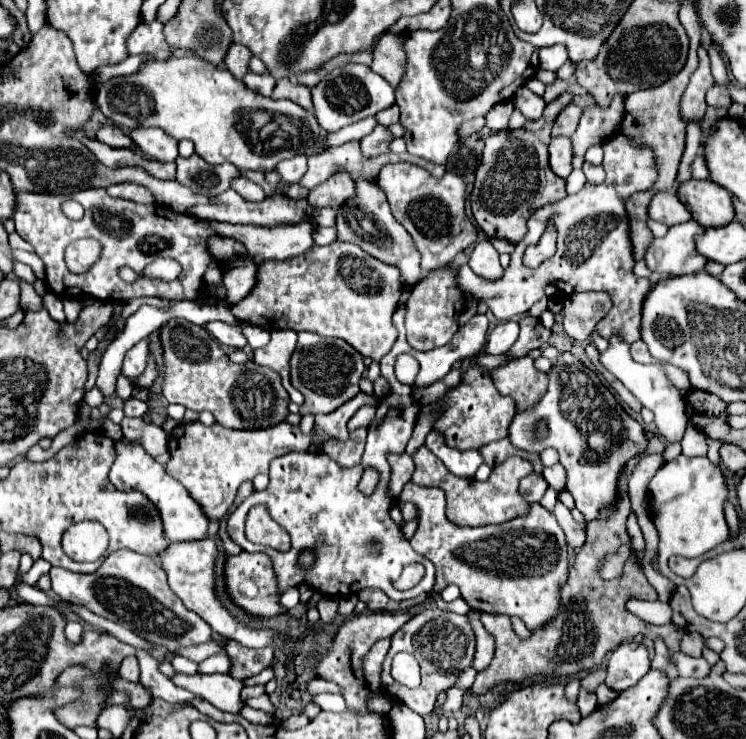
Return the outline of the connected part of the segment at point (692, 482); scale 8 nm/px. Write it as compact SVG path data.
M678 455L674 461L664 463L648 485L648 495L652 501L652 523L658 529L658 567L664 577L674 585L684 585L684 579L674 575L668 567L668 559L678 557L700 557L722 541L728 539L728 525L724 521L724 501L726 483L722 471L714 467L708 457L684 457Z

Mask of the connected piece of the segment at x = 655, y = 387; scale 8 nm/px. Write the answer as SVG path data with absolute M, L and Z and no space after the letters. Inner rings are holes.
M614 333L608 339L608 349L600 353L600 363L616 377L620 379L628 391L646 407L654 413L656 417L656 427L669 443L680 442L684 436L688 417L686 417L686 409L684 409L684 399L680 395L680 391L668 381L668 377L664 375L664 371L660 367L652 367L652 365L640 365L630 357L630 345L622 339L622 335Z

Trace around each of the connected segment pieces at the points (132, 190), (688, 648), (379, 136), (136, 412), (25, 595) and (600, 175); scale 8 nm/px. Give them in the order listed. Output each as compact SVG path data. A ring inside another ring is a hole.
M124 181L124 183L108 187L108 193L112 197L122 197L122 199L136 201L136 203L142 203L142 205L154 205L156 203L154 195L144 185L138 185L138 183L126 183Z
M684 633L681 640L681 651L692 657L702 656L704 641L702 635L688 635Z
M378 125L370 135L360 139L360 149L364 157L378 157L382 153L388 153L388 143L392 141L392 133Z
M130 397L125 401L124 404L124 414L127 417L140 417L148 411L146 407L147 403Z
M14 585L10 591L12 591L16 597L20 597L22 601L32 603L32 605L50 605L50 607L54 605L44 591L40 591L38 587L32 587L32 585Z
M585 161L582 170L586 176L587 182L591 184L600 184L602 180L605 180L606 174L602 165L595 166Z

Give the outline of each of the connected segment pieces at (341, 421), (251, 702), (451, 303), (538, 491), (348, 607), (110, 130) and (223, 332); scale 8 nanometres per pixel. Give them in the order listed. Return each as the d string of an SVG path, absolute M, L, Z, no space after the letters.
M358 393L354 399L350 399L348 403L344 403L342 407L338 407L338 411L332 411L330 415L316 415L316 429L322 431L318 435L322 435L322 439L326 439L328 435L334 439L348 439L348 429L346 423L348 419L364 405L378 405L376 395L368 395L368 393Z
M262 695L262 697L254 697L254 699L246 699L244 703L246 703L248 707L252 707L252 709L262 709L262 711L270 711L270 713L274 713L274 705L270 703L268 695Z
M448 263L442 269L430 271L420 283L416 283L406 299L406 335L408 343L418 351L428 351L440 345L446 345L452 335L458 331L458 317L466 311L466 297L464 291L454 285L456 265Z
M530 473L530 475L526 475L526 477L520 481L520 489L518 489L518 491L520 491L520 495L522 495L528 503L536 503L536 501L542 499L546 487L548 487L548 483L542 479L542 475Z
M350 595L350 597L340 597L340 607L338 607L338 613L342 617L348 617L352 611L354 611L354 605L358 603L358 597L356 595Z
M106 125L106 127L102 127L102 129L98 131L96 139L98 139L100 143L110 145L110 147L130 147L130 145L132 145L132 139L130 139L120 127L116 127L116 125Z
M212 321L212 323L206 323L206 329L222 345L230 345L234 349L244 349L246 347L246 337L242 335L242 329L238 325L227 325L222 321Z

